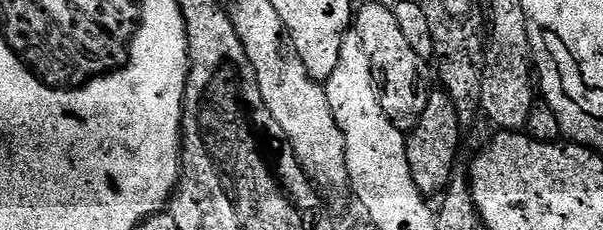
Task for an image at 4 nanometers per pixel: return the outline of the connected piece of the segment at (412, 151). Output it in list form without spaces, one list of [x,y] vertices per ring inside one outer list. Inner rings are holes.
[[[446,91],[432,92],[429,103],[425,107],[425,115],[417,127],[406,134],[407,158],[409,171],[413,181],[417,183],[417,191],[421,191],[428,199],[438,198],[447,188],[457,168],[455,160],[459,157],[459,140],[463,137],[464,126],[459,119],[459,109],[450,93]]]

